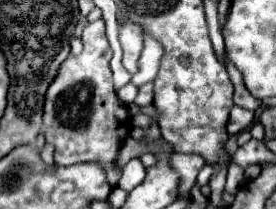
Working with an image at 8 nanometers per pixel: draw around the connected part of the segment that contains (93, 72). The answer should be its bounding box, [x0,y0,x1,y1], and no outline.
[42,20,130,186]

